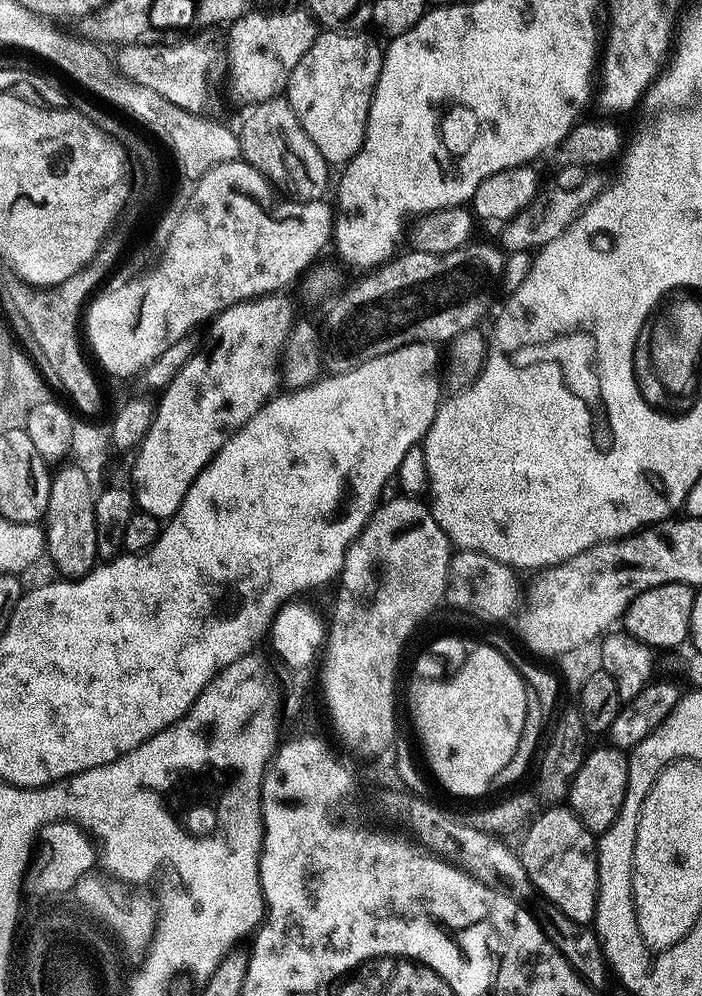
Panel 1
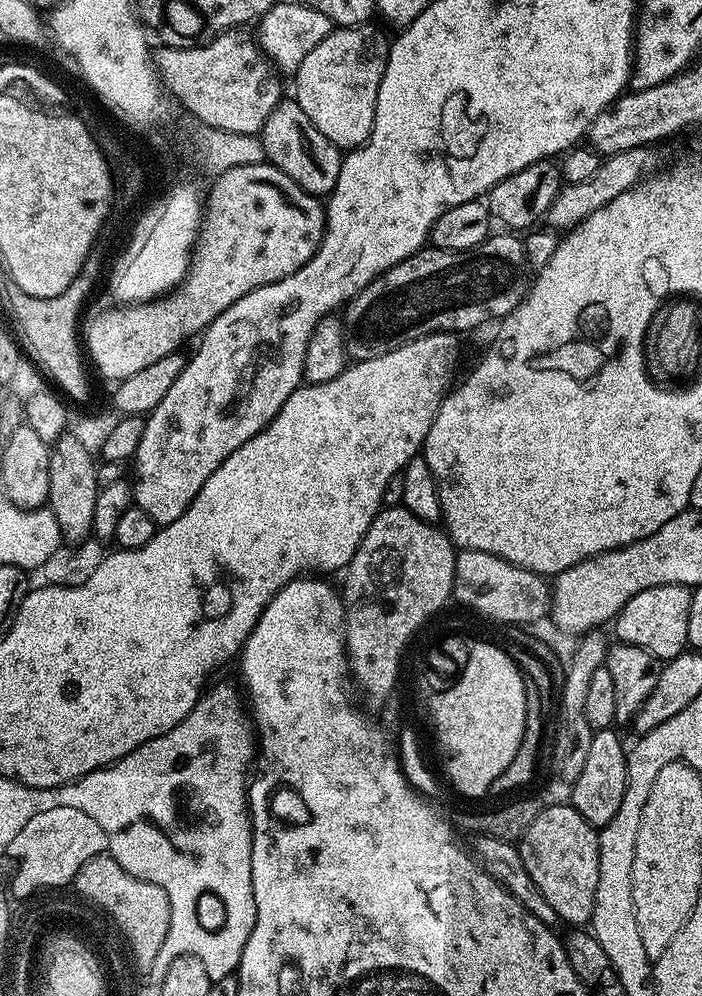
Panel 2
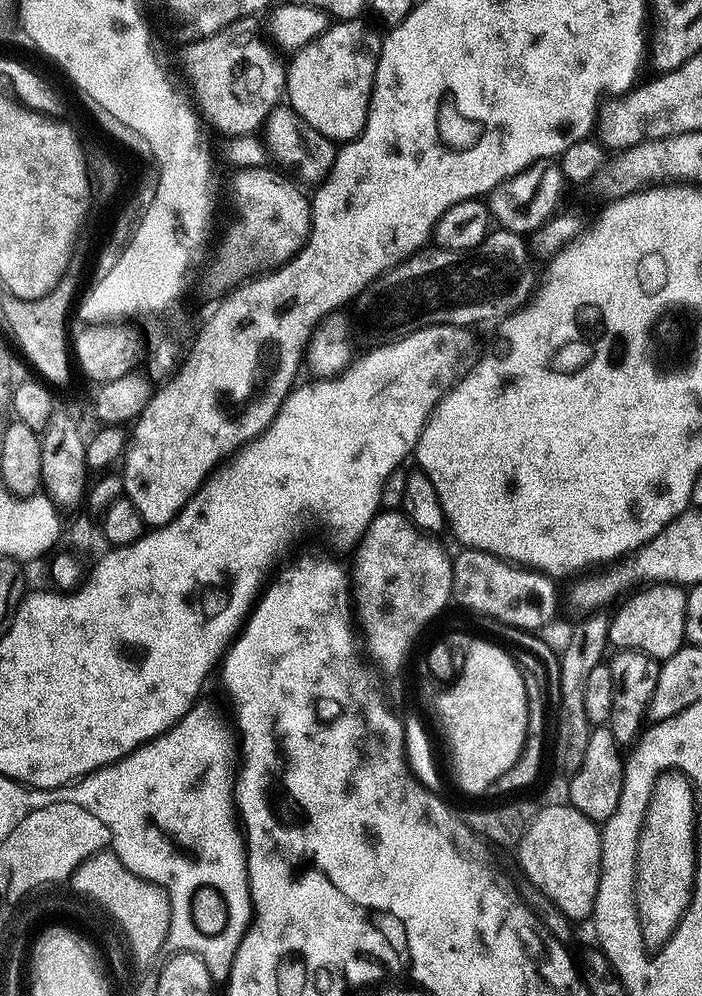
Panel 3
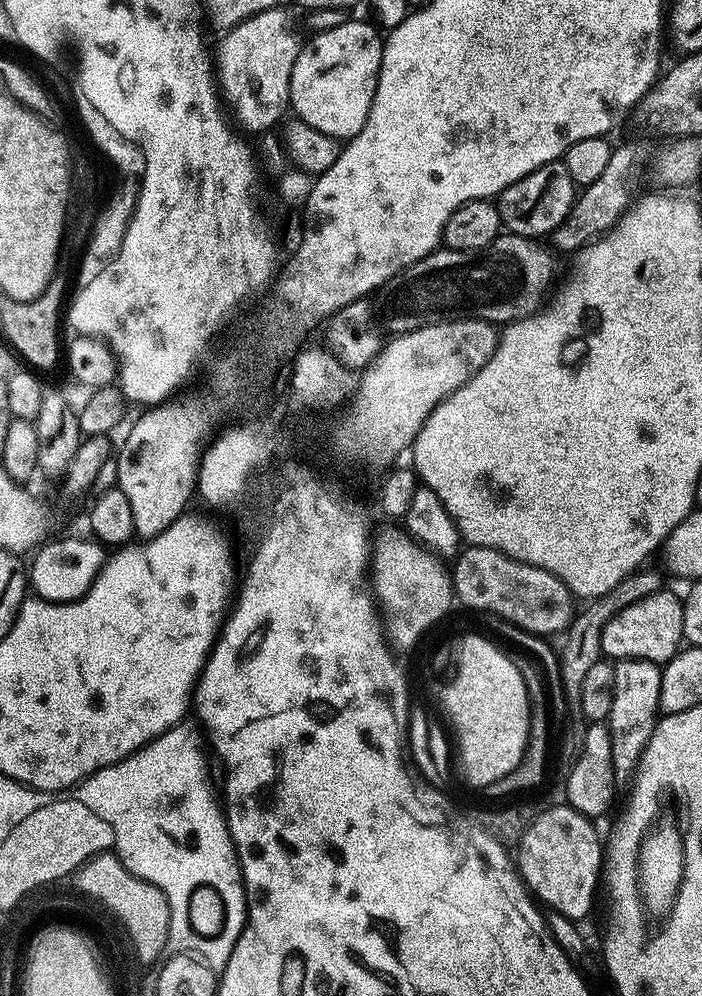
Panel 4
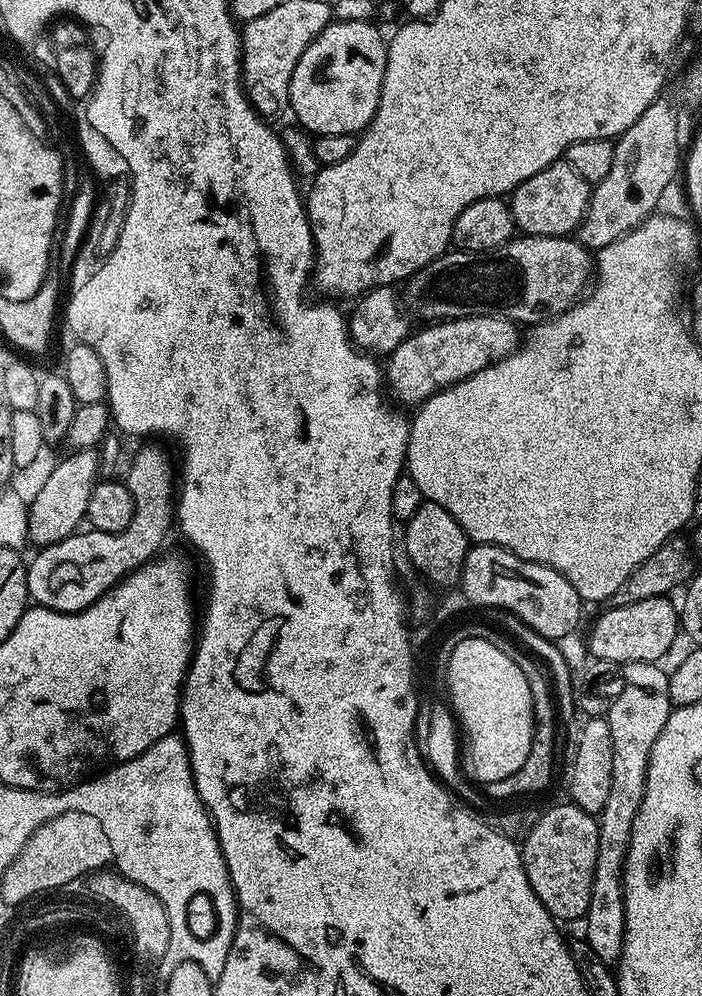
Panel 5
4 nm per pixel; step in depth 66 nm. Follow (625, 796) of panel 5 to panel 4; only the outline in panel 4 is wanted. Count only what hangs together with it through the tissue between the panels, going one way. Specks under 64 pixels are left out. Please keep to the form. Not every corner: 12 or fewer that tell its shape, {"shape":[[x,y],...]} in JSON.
{"shape":[[615,665],[614,778],[635,777],[661,715],[662,668]]}

